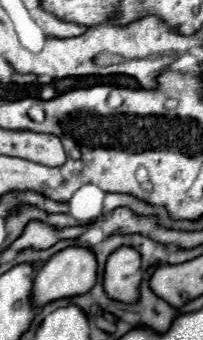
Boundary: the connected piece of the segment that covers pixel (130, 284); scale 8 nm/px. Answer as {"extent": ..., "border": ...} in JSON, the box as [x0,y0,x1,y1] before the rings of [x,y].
{"extent":[104,245,146,303],"border":[[[122,245],[108,257],[104,271],[104,291],[116,301],[136,303],[140,299],[138,289],[144,273],[146,271],[142,269],[140,253],[130,245]]]}

